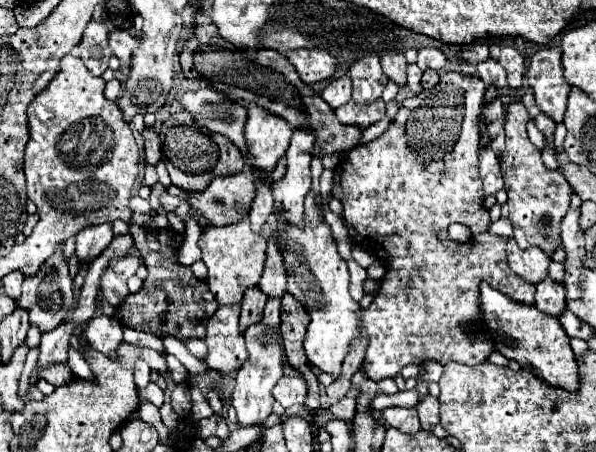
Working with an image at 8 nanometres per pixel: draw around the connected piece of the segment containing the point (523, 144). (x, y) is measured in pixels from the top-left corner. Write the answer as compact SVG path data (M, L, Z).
M521 101L509 103L507 107L507 121L505 121L505 133L507 133L507 147L499 157L503 179L505 179L505 191L509 195L509 219L515 229L515 239L521 249L527 249L531 245L541 247L547 255L553 255L561 247L561 219L569 209L571 203L571 187L567 179L561 175L561 171L549 171L541 161L541 151L529 141L527 137L527 109Z

